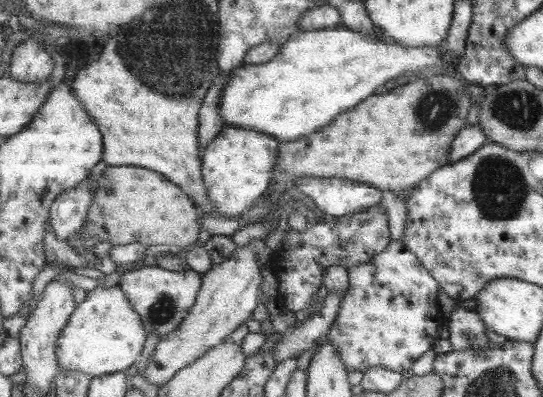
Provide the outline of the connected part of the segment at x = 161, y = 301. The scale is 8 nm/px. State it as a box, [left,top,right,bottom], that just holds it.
[118,264,203,376]

